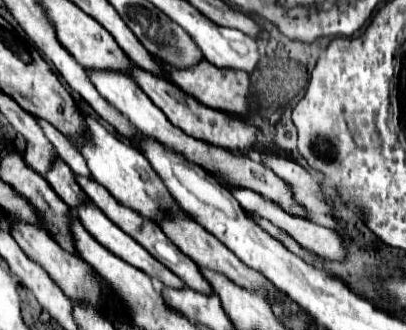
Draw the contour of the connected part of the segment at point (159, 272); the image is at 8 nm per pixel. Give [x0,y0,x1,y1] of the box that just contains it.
[77,206,183,286]

